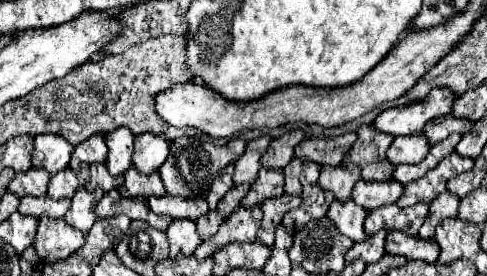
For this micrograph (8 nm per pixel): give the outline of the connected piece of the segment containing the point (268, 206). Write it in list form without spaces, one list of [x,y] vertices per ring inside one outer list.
[[[282,194],[280,198],[266,198],[260,208],[262,208],[262,222],[260,222],[260,230],[258,230],[258,238],[266,244],[272,246],[274,242],[274,230],[276,226],[282,222],[284,214],[294,210],[299,206],[302,199],[298,195]]]

